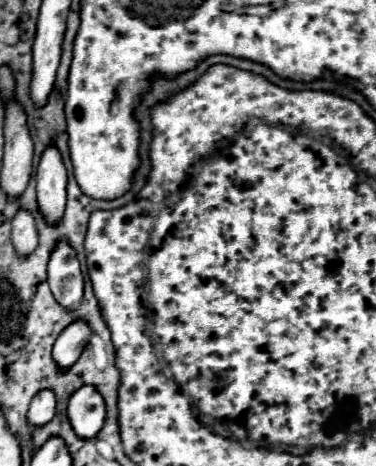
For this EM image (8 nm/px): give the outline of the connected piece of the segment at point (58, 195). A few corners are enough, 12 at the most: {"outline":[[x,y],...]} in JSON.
{"outline":[[46,149],[36,169],[38,209],[60,225],[66,169],[58,149]]}

